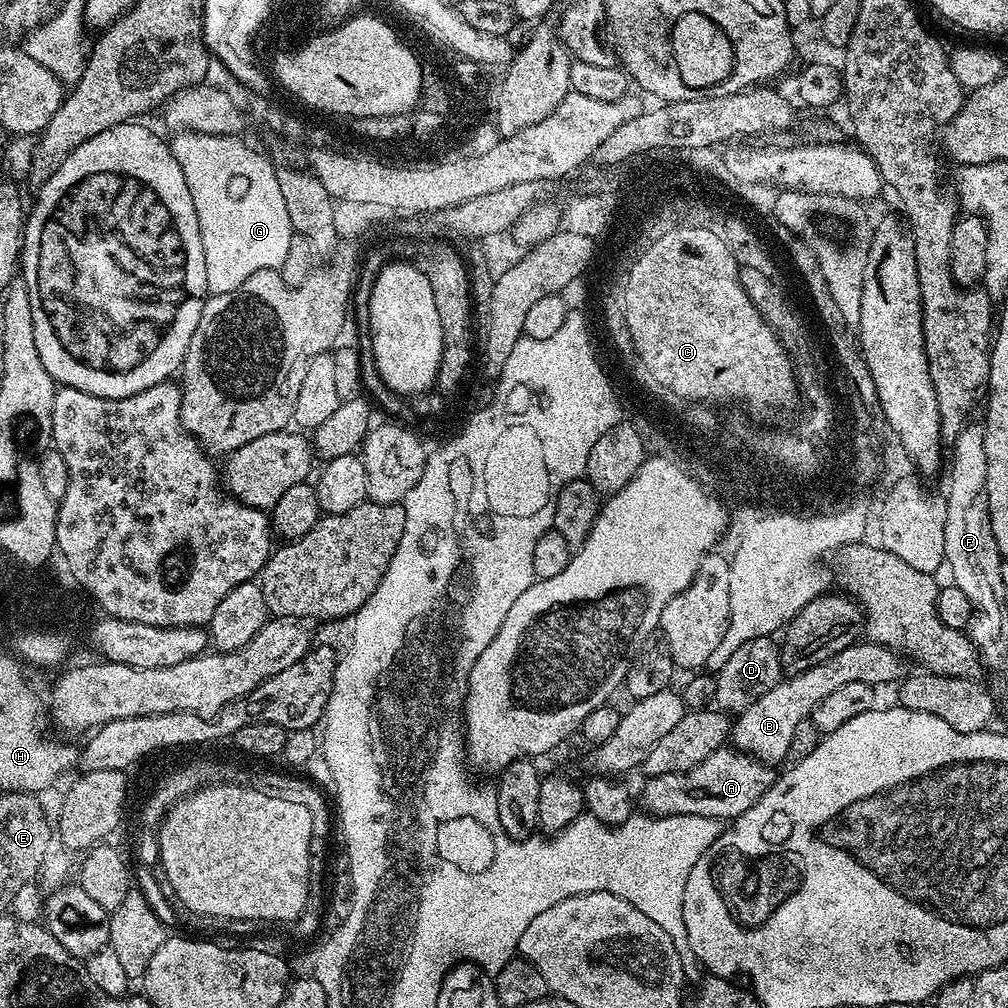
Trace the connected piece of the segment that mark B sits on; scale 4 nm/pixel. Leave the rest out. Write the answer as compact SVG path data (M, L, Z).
M852 644L836 656L826 658L826 662L810 666L810 670L802 674L781 679L780 683L774 686L774 690L762 694L758 702L754 702L745 712L735 717L730 733L731 743L739 751L755 756L764 764L779 765L779 760L788 760L790 742L794 738L794 729L798 722L809 719L818 702L822 702L822 698L826 698L833 690L838 690L838 686L846 686L849 682L866 682L873 686L892 683L895 685L905 675L903 663L905 664L905 661L899 652L881 644Z

